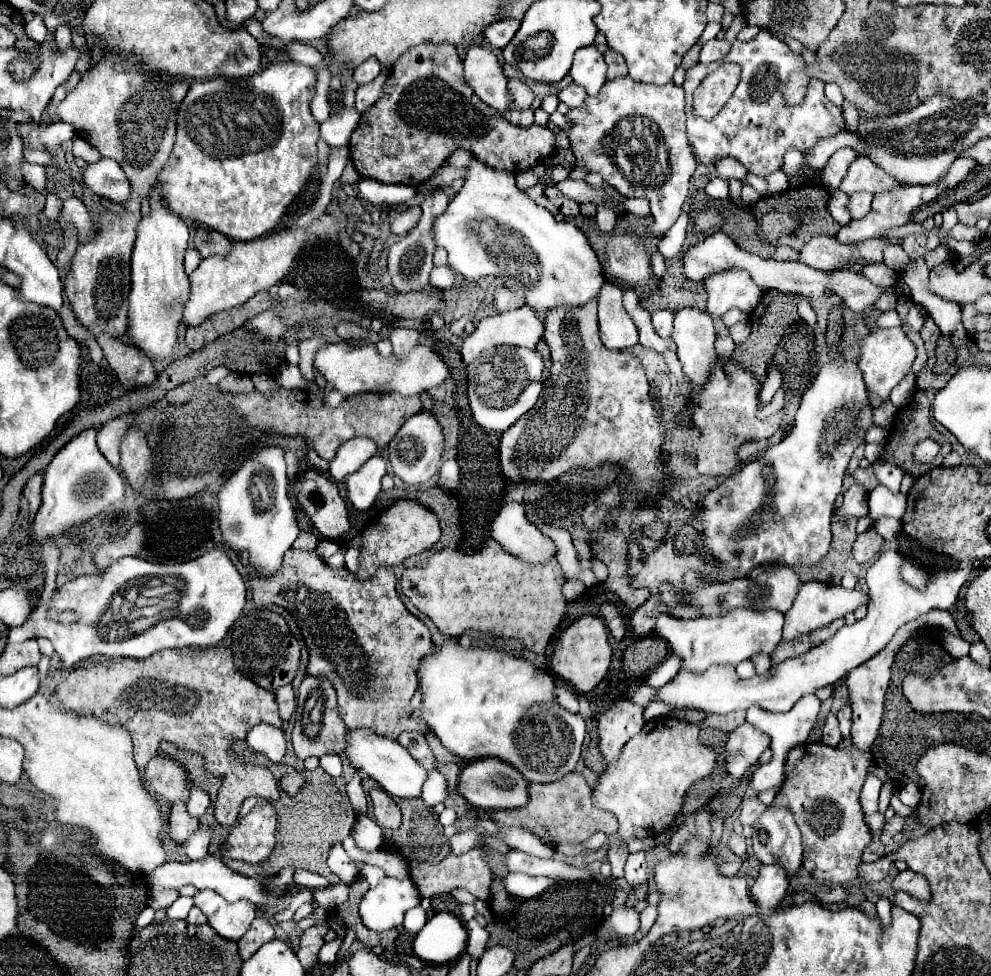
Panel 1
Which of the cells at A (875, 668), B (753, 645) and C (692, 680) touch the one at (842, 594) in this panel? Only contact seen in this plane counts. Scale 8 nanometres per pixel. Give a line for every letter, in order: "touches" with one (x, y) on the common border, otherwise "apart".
A: apart
B: touches (782, 626)
C: touches (868, 596)

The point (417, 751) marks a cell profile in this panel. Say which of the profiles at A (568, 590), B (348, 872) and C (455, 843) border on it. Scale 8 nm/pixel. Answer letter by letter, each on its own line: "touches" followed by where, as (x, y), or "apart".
A: apart
B: apart
C: apart

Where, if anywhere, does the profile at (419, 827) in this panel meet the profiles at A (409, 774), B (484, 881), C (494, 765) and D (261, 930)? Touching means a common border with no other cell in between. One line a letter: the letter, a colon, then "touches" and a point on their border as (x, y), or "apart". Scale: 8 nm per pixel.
A: touches (407, 798)
B: touches (428, 861)
C: apart
D: apart

